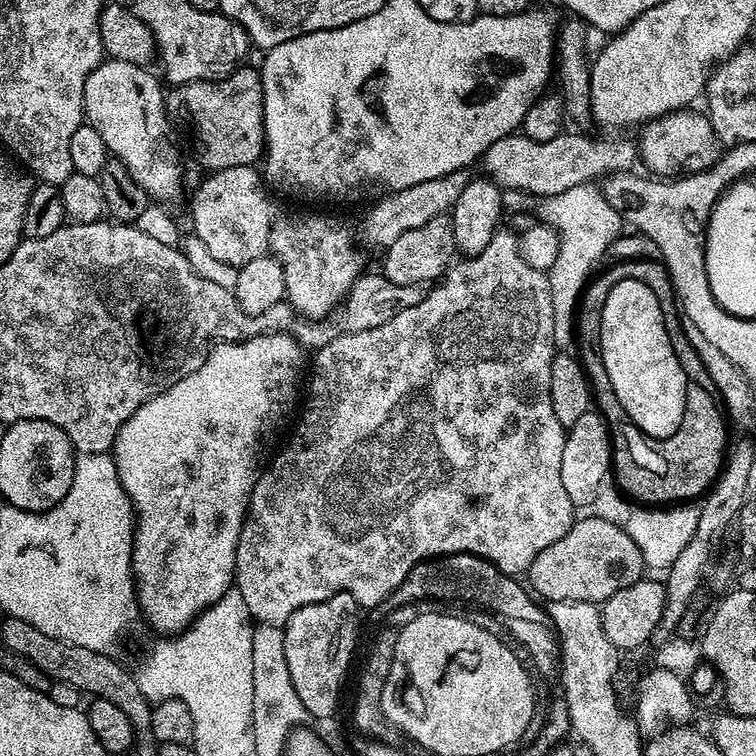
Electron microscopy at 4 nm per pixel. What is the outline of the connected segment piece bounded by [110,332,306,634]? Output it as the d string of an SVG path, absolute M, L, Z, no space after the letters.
M264 332L249 340L237 340L235 344L223 342L215 345L208 353L206 362L194 370L182 382L174 382L170 390L150 398L128 421L121 426L112 443L110 453L116 461L116 476L122 482L128 497L132 499L134 509L134 531L132 534L132 575L136 581L136 602L142 616L152 623L156 634L179 634L204 611L210 604L217 604L227 594L234 584L236 574L236 547L240 541L240 531L244 525L244 517L249 515L252 503L252 491L256 485L258 467L256 455L260 452L260 435L272 432L280 424L280 419L292 408L296 400L296 383L300 380L300 367L306 364L306 352L296 342L295 336L286 332Z

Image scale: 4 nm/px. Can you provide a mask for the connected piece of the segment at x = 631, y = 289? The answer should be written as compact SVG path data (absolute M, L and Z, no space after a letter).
M627 278L617 279L610 294L606 294L606 302L598 314L598 339L608 381L610 386L614 386L614 394L623 415L628 416L653 441L674 435L690 399L690 377L686 369L678 366L676 348L670 346L670 338L664 325L664 309L661 308L651 284Z

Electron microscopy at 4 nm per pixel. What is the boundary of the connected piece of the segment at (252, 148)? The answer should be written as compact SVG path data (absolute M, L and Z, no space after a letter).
M241 66L221 80L177 84L166 96L166 112L192 127L199 162L209 171L254 166L264 152L264 91L260 73Z

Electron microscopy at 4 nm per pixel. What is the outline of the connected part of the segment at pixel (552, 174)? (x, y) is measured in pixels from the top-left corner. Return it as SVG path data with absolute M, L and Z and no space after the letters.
M565 130L550 138L550 142L534 142L523 134L498 138L482 157L487 179L501 190L525 192L532 198L558 195L574 186L591 184L614 172L635 169L638 164L638 148L628 140L595 140L592 136L579 136Z

